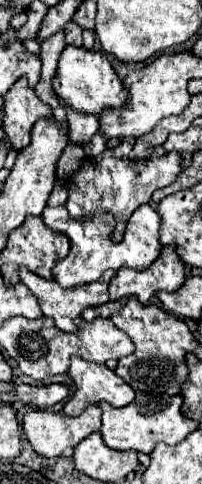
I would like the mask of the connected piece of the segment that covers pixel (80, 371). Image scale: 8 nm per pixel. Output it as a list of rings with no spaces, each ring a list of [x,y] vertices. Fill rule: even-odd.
[[[74,357],[70,359],[68,375],[72,377],[76,389],[62,409],[64,415],[80,415],[86,405],[100,401],[106,401],[112,407],[124,407],[134,397],[132,387],[106,365]]]

